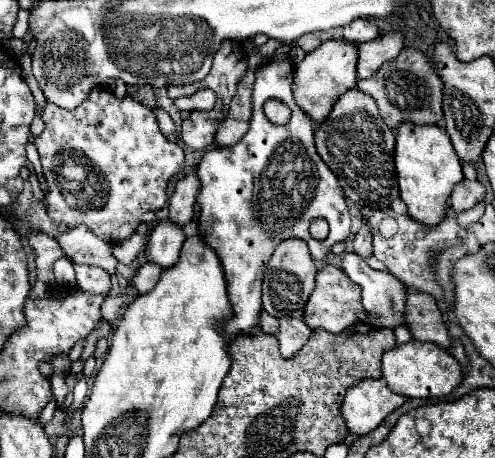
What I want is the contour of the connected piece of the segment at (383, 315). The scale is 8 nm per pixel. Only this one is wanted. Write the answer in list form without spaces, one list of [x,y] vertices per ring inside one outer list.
[[[345,252],[343,254],[343,270],[345,274],[363,288],[363,306],[365,312],[369,312],[371,316],[377,316],[381,320],[375,320],[373,326],[381,326],[381,328],[397,328],[397,326],[405,326],[405,300],[407,300],[407,290],[403,286],[403,282],[395,276],[391,276],[389,272],[377,272],[373,268],[367,266],[367,262],[357,256],[355,252]]]

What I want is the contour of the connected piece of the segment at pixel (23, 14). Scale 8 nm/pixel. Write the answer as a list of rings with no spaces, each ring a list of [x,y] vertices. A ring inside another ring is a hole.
[[[20,10],[16,23],[13,28],[13,35],[15,38],[22,39],[28,32],[29,28],[29,10]]]

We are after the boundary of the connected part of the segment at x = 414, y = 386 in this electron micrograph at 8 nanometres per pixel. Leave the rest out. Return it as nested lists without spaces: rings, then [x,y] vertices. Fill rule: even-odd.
[[[413,340],[383,354],[383,378],[393,392],[407,398],[439,398],[449,396],[463,382],[463,370],[449,350],[431,342]]]

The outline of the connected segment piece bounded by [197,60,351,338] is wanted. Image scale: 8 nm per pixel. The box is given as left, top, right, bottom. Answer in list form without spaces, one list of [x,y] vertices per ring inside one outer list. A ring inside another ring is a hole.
[[[281,60],[281,62],[267,62],[259,72],[253,86],[253,118],[247,134],[233,146],[215,148],[209,150],[203,160],[197,166],[197,176],[201,180],[201,192],[197,202],[201,204],[199,214],[199,234],[209,244],[215,254],[219,254],[219,262],[227,280],[227,294],[231,300],[231,318],[221,324],[221,330],[227,338],[235,338],[239,334],[251,334],[259,326],[259,316],[263,310],[261,304],[261,282],[263,272],[267,266],[267,260],[271,258],[271,252],[277,248],[279,242],[285,238],[299,238],[305,240],[309,246],[309,252],[313,260],[323,260],[329,252],[329,248],[335,242],[343,242],[349,236],[351,228],[351,214],[345,204],[345,194],[337,182],[337,178],[329,172],[329,168],[323,164],[315,150],[313,120],[295,104],[293,92],[293,62]],[[267,100],[281,100],[291,108],[291,120],[285,126],[275,126],[267,120],[263,114],[263,104]],[[315,218],[325,218],[329,222],[329,236],[323,242],[317,242],[309,234],[309,224]]]

